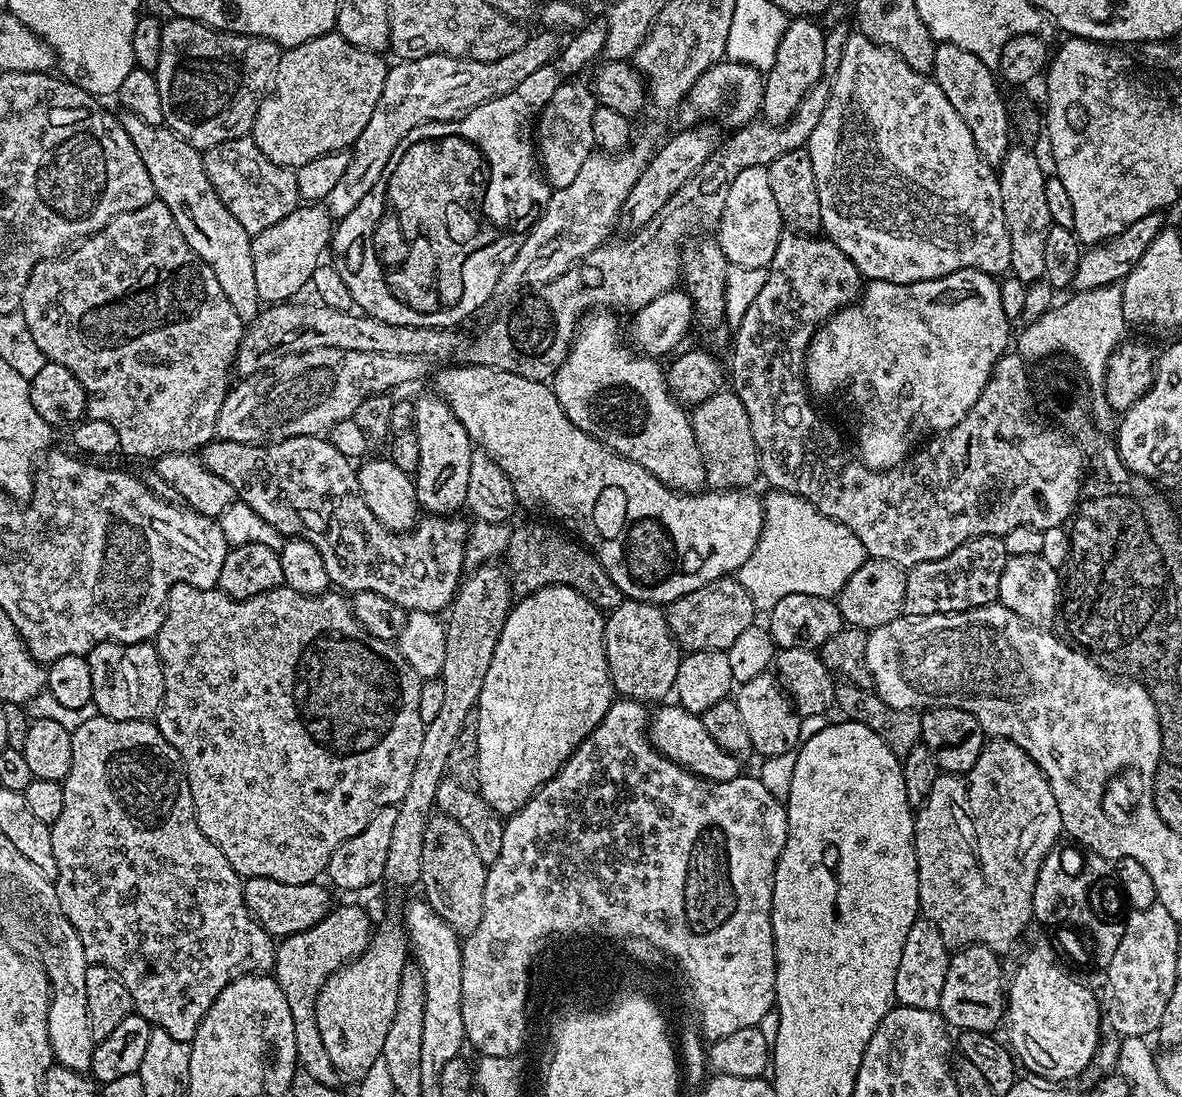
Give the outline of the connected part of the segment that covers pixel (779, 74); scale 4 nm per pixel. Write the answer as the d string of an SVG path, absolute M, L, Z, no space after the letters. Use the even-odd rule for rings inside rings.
M812 18L789 19L788 28L782 34L774 64L764 76L764 107L762 116L774 125L784 125L799 110L799 104L809 90L820 79L822 62L825 57L825 29L816 25Z

